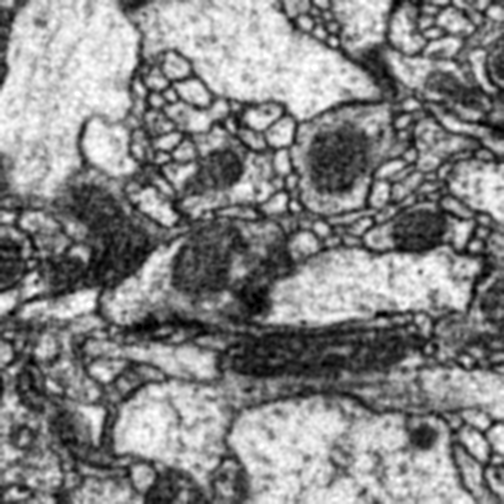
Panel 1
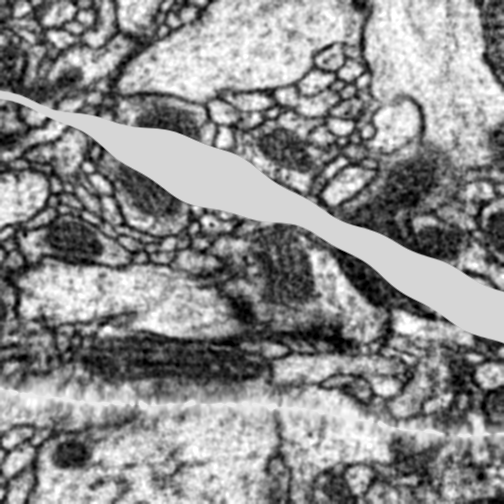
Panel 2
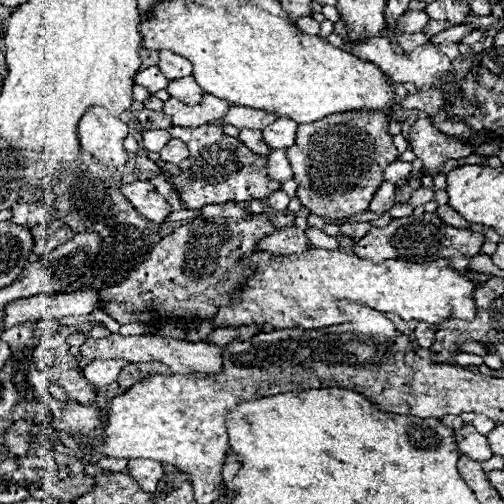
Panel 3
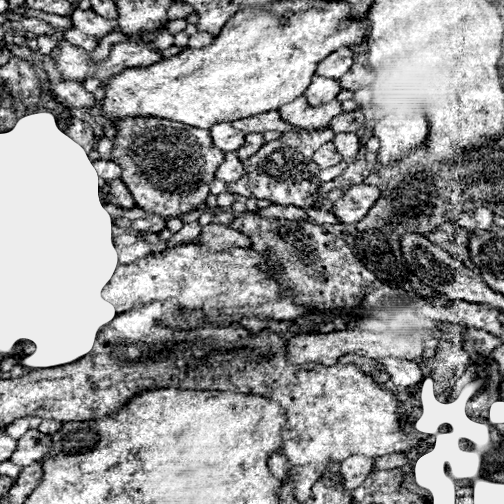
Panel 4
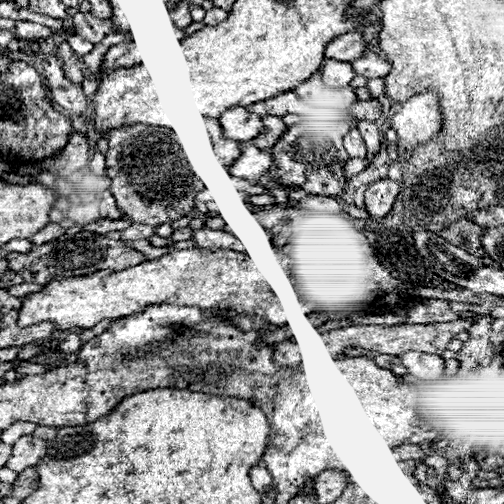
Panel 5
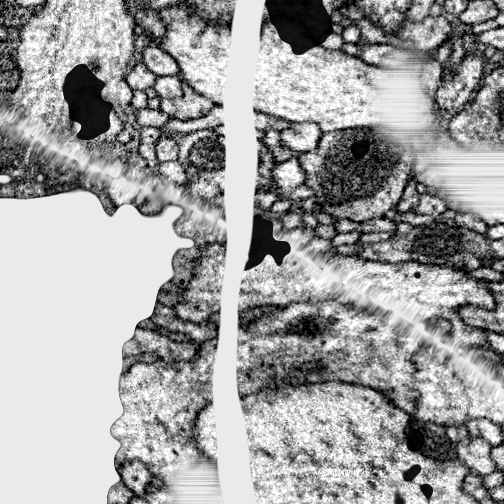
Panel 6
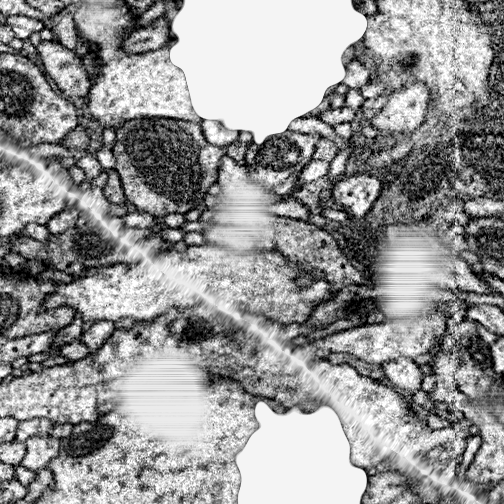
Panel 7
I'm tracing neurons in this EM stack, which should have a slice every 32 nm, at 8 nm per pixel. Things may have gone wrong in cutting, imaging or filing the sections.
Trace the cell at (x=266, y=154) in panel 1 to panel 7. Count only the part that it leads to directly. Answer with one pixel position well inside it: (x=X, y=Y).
(x=275, y=158)

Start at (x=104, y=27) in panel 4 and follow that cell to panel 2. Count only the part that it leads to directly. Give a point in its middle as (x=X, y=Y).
(x=86, y=16)

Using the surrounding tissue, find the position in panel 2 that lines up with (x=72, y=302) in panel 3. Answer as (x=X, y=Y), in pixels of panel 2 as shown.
(x=414, y=325)

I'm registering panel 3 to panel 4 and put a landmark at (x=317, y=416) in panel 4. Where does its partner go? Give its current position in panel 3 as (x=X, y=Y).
(x=188, y=421)

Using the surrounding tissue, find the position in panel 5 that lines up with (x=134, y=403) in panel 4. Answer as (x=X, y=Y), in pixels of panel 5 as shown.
(x=128, y=405)

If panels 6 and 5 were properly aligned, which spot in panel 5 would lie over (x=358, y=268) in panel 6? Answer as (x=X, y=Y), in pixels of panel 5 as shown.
(x=147, y=270)

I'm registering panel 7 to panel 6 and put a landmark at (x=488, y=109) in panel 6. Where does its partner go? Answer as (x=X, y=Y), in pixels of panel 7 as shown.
(x=36, y=98)

